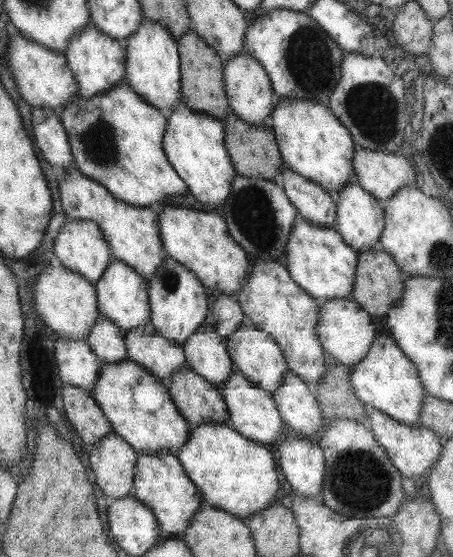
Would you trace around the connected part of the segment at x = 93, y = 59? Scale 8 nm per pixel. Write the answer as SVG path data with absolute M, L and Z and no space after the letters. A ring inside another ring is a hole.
M92 22L70 36L70 40L66 44L66 52L62 54L74 74L78 85L77 95L80 98L90 98L96 94L102 94L112 88L114 84L125 81L126 59L123 44L96 29Z

